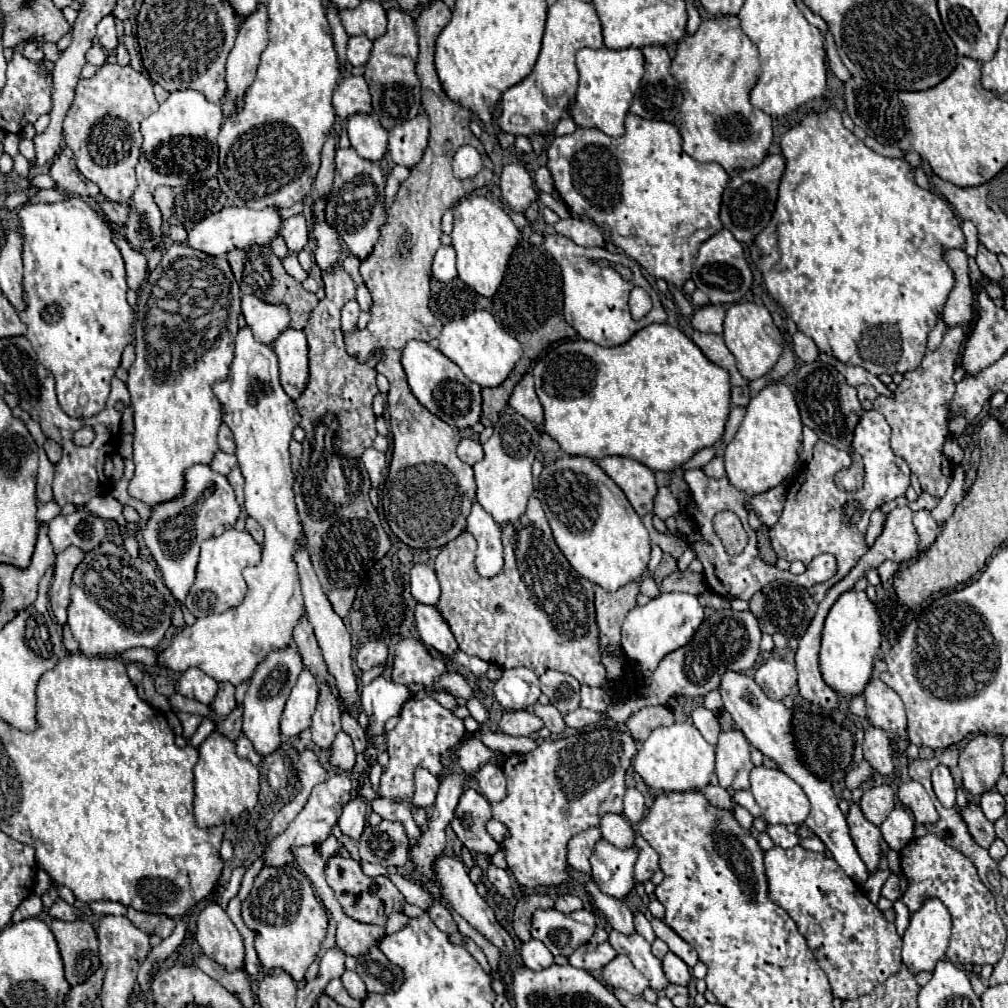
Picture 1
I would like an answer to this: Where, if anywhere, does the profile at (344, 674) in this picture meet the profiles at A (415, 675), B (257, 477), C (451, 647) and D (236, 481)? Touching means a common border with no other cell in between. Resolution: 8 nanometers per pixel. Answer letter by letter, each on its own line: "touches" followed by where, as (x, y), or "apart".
A: apart
B: touches (298, 579)
C: apart
D: apart

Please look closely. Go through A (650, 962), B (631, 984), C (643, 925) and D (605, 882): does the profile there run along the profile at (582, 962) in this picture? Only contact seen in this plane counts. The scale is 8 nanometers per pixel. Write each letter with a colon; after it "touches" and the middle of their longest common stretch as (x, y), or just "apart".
A: touches (613, 947)
B: touches (608, 962)
C: apart
D: apart

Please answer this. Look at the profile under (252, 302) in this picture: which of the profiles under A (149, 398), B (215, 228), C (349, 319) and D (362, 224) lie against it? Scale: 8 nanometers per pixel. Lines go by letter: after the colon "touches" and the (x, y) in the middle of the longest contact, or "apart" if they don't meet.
A: touches (240, 302)
B: apart
C: apart
D: apart

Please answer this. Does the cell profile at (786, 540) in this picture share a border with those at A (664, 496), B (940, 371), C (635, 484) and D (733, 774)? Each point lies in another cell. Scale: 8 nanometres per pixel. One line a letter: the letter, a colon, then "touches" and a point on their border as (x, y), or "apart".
A: apart
B: touches (889, 439)
C: apart
D: apart

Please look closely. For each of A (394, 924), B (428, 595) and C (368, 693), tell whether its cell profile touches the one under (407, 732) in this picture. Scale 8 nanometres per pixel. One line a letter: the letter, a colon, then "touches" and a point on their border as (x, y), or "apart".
A: apart
B: apart
C: touches (403, 704)

